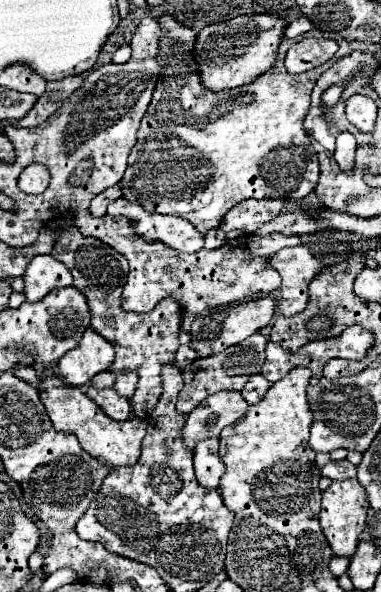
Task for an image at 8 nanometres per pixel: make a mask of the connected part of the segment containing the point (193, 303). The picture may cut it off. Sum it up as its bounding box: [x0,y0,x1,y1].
[68,211,302,315]

